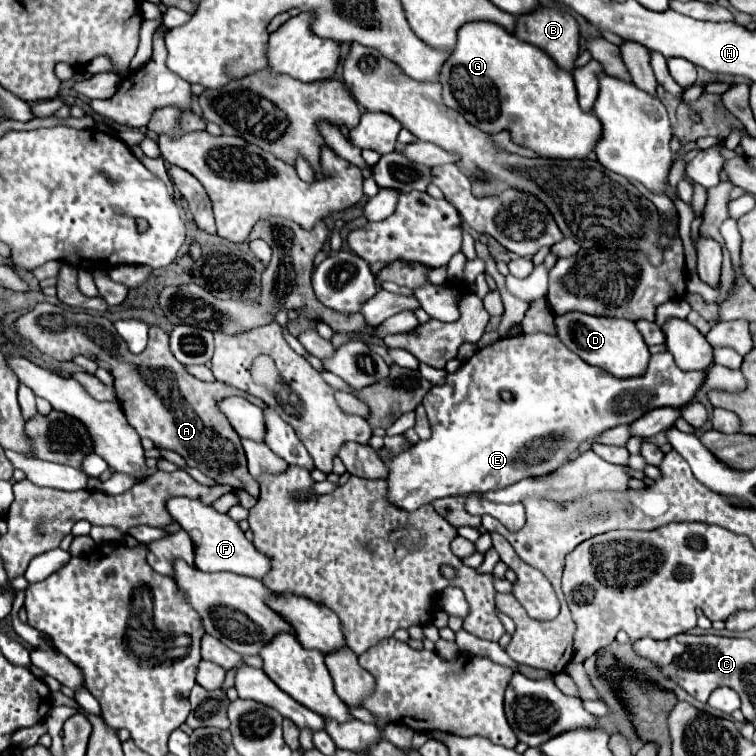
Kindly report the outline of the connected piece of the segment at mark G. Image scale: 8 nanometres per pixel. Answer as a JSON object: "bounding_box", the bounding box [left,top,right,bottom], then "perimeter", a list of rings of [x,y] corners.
{"bounding_box":[439,22,603,158],"perimeter":[[[469,22],[459,30],[457,46],[443,64],[439,82],[443,86],[443,100],[449,108],[459,110],[471,124],[477,124],[487,134],[507,130],[515,144],[531,148],[543,158],[587,158],[603,136],[599,118],[593,112],[581,110],[571,72],[561,70],[543,50],[521,42],[493,22]]]}

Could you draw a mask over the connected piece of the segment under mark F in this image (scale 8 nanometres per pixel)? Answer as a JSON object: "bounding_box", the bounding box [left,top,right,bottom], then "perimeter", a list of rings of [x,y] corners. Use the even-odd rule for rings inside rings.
{"bounding_box":[167,498,271,578],"perimeter":[[[171,498],[167,502],[169,514],[181,524],[181,528],[191,536],[197,560],[195,566],[203,572],[233,572],[241,576],[251,576],[251,578],[265,578],[271,570],[271,560],[267,554],[259,552],[253,542],[245,538],[245,532],[239,528],[235,520],[231,520],[225,514],[219,514],[213,506],[205,506],[199,500],[189,500],[189,498]]]}

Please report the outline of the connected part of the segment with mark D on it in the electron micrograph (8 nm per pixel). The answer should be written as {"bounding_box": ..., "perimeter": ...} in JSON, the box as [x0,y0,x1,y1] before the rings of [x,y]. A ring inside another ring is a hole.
{"bounding_box":[557,312,651,378],"perimeter":[[[567,312],[565,316],[557,316],[557,336],[561,338],[561,342],[567,344],[569,350],[579,354],[587,364],[599,366],[599,368],[607,370],[609,374],[613,374],[617,378],[643,376],[645,370],[647,370],[649,358],[651,358],[643,336],[635,328],[635,322],[629,322],[629,320],[613,320],[613,318],[605,318],[605,316],[589,316],[589,314],[583,314],[583,312]]]}

